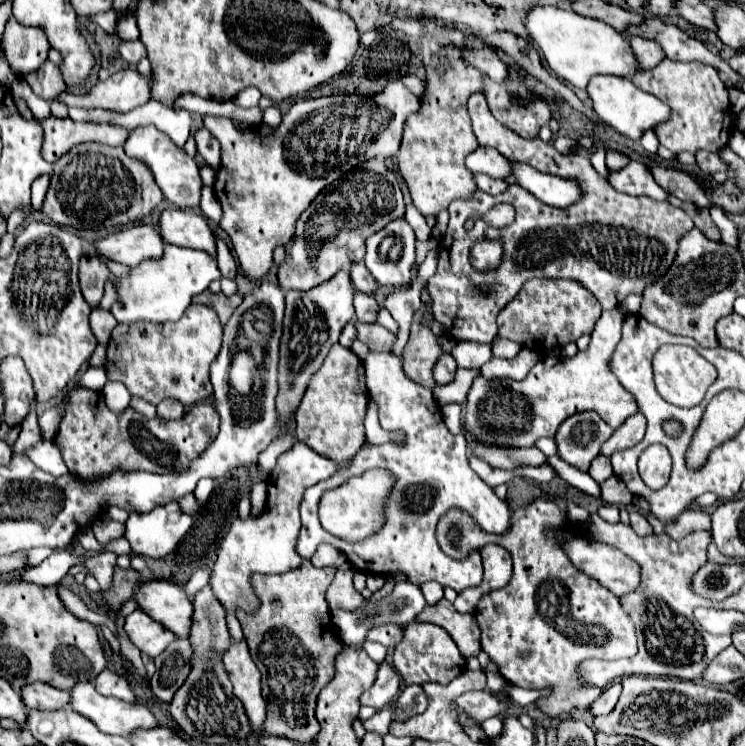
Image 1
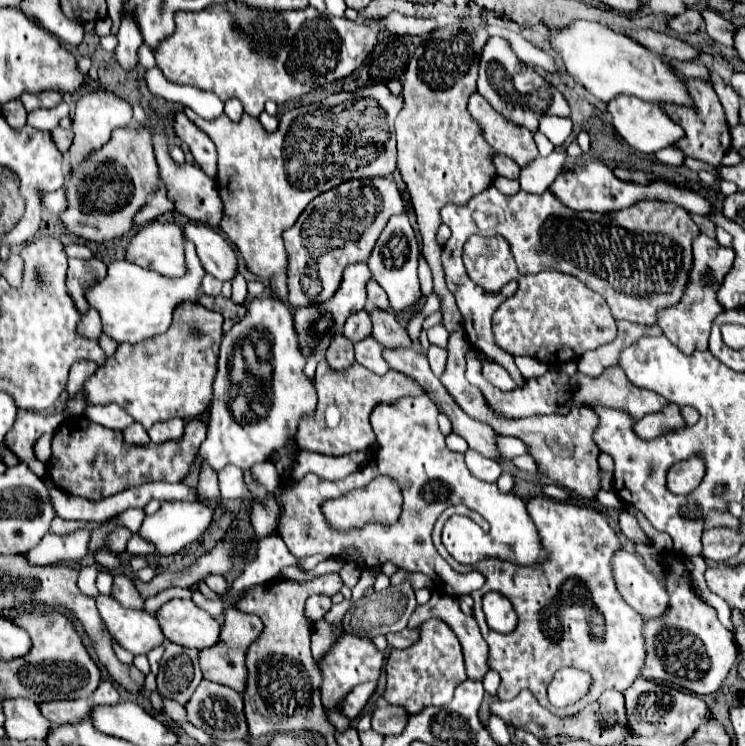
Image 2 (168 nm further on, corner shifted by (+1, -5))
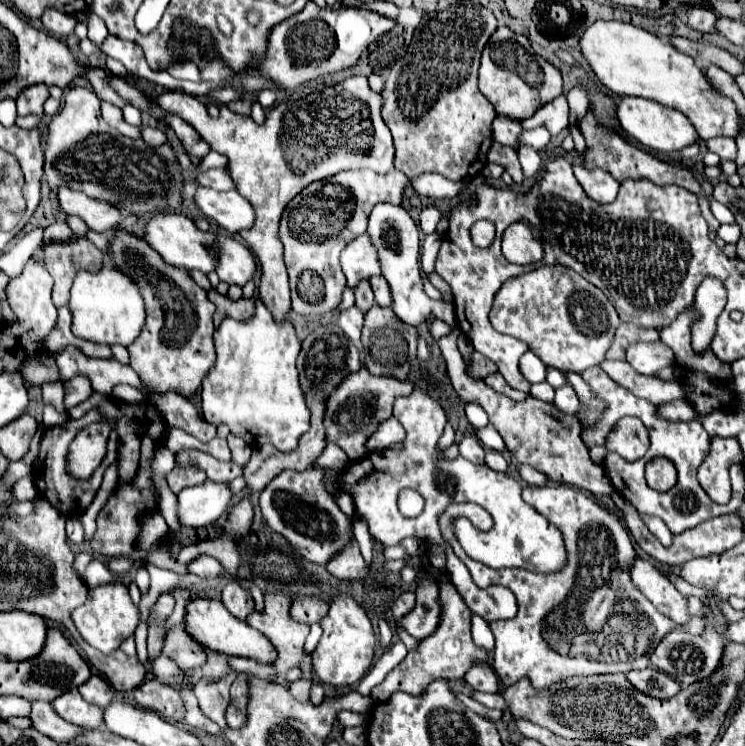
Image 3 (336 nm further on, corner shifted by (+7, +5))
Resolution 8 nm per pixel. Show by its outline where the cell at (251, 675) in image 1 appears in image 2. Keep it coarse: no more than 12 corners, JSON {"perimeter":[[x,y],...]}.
{"perimeter":[[225,611],[221,641],[199,651],[207,681],[243,693],[245,653],[261,635],[257,615]]}

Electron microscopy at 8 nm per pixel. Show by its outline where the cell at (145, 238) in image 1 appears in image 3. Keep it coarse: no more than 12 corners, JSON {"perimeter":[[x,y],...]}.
{"perimeter":[[179,213],[147,221],[145,241],[165,263],[215,269],[215,235]]}

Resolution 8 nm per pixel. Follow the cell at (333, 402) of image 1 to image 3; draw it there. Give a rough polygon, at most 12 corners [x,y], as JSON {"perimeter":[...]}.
{"perimeter":[[349,373],[325,401],[325,441],[351,461],[413,381]]}

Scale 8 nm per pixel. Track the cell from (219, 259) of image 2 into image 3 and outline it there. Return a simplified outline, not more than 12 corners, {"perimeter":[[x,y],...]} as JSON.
{"perimeter":[[217,233],[215,271],[229,285],[255,273],[251,249]]}

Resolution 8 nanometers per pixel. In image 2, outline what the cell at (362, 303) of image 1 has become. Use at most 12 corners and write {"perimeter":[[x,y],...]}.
{"perimeter":[[373,309],[373,337],[385,349],[411,347],[393,313]]}

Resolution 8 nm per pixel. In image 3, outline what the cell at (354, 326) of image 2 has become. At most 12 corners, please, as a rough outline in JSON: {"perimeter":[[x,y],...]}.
{"perimeter":[[369,281],[355,289],[355,307],[365,313],[373,303]]}

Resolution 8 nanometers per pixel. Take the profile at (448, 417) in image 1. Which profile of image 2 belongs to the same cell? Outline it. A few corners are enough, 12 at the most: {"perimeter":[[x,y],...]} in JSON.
{"perimeter":[[447,435],[447,447],[451,451],[465,453],[467,441],[455,435]]}

